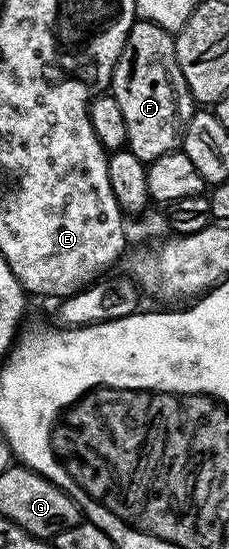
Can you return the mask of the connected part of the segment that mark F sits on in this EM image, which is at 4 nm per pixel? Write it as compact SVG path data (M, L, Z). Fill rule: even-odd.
M136 21L114 66L109 90L120 104L126 126L126 147L149 164L182 146L182 131L192 114L190 90L176 61L174 35L160 25Z

